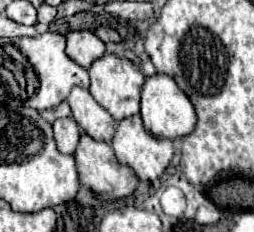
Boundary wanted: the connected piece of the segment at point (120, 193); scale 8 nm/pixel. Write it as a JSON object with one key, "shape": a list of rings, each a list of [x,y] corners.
{"shape":[[[85,132],[75,150],[75,162],[81,184],[95,194],[125,198],[137,188],[137,176],[129,166],[117,162],[111,144],[97,142]]]}

